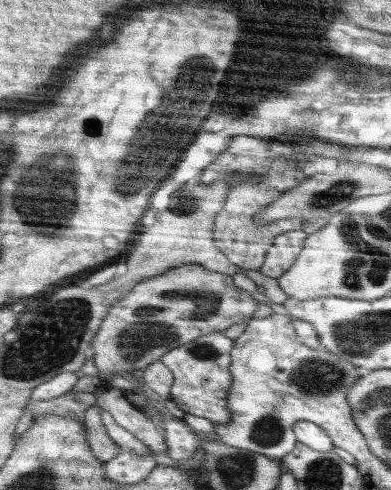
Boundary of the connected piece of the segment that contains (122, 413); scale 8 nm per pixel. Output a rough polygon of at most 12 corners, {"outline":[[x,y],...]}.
{"outline":[[118,389],[98,390],[96,405],[155,453],[166,453],[155,424]]}

